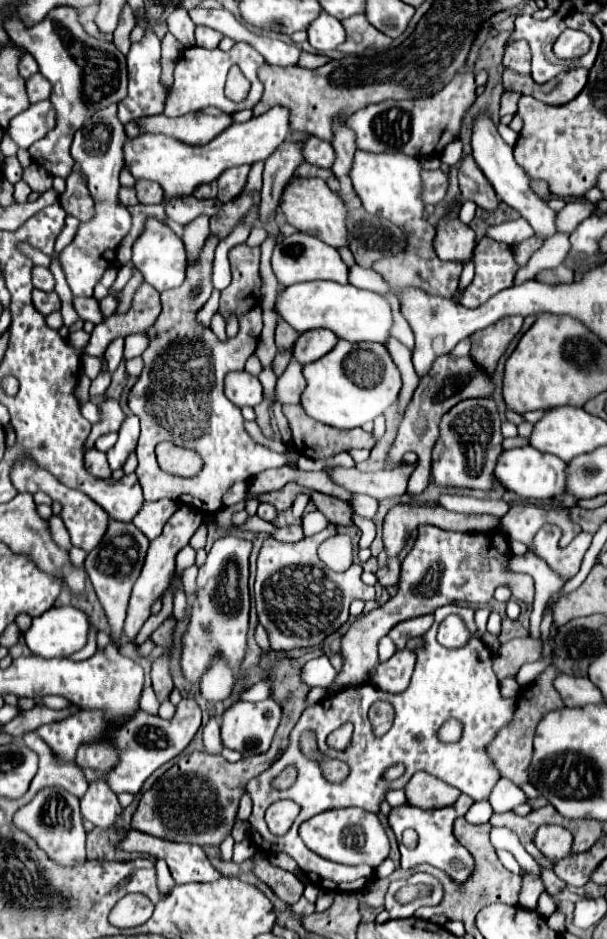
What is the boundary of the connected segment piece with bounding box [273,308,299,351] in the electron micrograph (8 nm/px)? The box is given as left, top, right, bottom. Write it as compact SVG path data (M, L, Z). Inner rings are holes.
M273 309L274 313L277 315L277 325L275 328L275 343L279 350L287 350L291 348L291 346L295 343L299 334L288 324L286 323L280 316L278 316L276 309Z

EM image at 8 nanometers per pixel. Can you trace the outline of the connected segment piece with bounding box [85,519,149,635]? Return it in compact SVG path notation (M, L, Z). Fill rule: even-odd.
M111 519L101 543L85 559L85 571L87 571L87 575L95 587L95 593L107 613L109 625L113 627L113 635L119 635L123 629L125 609L129 603L131 587L141 573L147 547L149 547L149 539L143 537L143 533L133 523L119 523L119 521Z

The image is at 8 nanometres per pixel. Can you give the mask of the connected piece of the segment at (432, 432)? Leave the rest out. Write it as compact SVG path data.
M451 353L439 357L433 363L433 369L429 371L427 377L421 379L419 387L415 389L413 401L409 403L405 411L405 419L399 425L395 443L389 449L389 455L385 459L385 465L393 465L401 461L401 455L407 451L413 451L419 455L419 465L421 465L421 491L427 489L429 485L429 469L431 469L431 447L437 439L437 423L443 413L447 413L455 403L469 399L469 397L491 397L493 395L493 379L491 375L473 361L471 355L463 357L453 357Z

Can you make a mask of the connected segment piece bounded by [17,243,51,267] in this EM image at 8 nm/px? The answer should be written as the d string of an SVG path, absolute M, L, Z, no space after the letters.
M19 243L17 249L19 249L21 253L23 253L23 249L27 249L27 257L33 261L33 265L49 267L49 263L51 263L51 257L49 257L49 255L45 255L45 253L39 251L39 249L31 249L31 245L27 245L27 243Z

